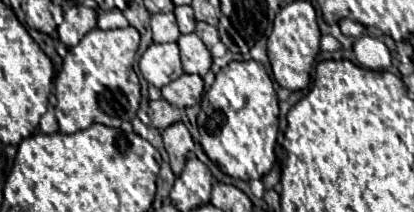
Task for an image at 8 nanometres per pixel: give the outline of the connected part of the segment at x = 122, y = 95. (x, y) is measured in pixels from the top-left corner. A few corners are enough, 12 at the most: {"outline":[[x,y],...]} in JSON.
{"outline":[[92,29],[56,77],[62,133],[140,105],[140,33]]}

